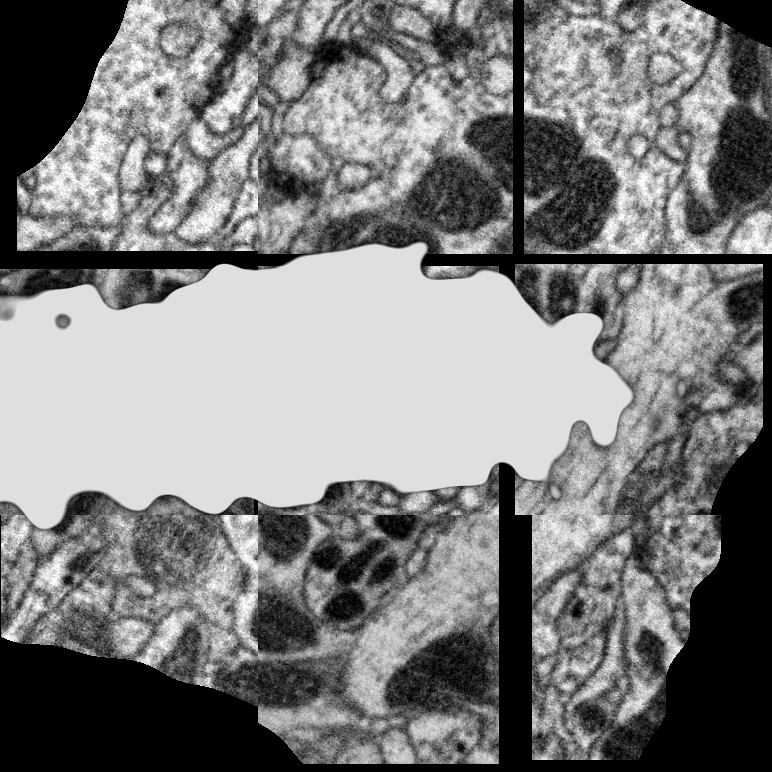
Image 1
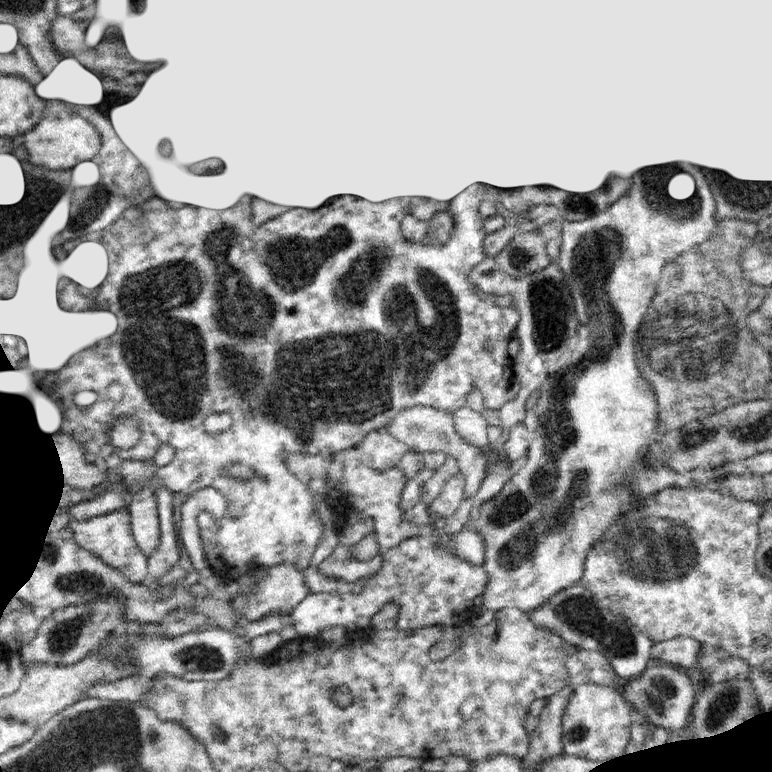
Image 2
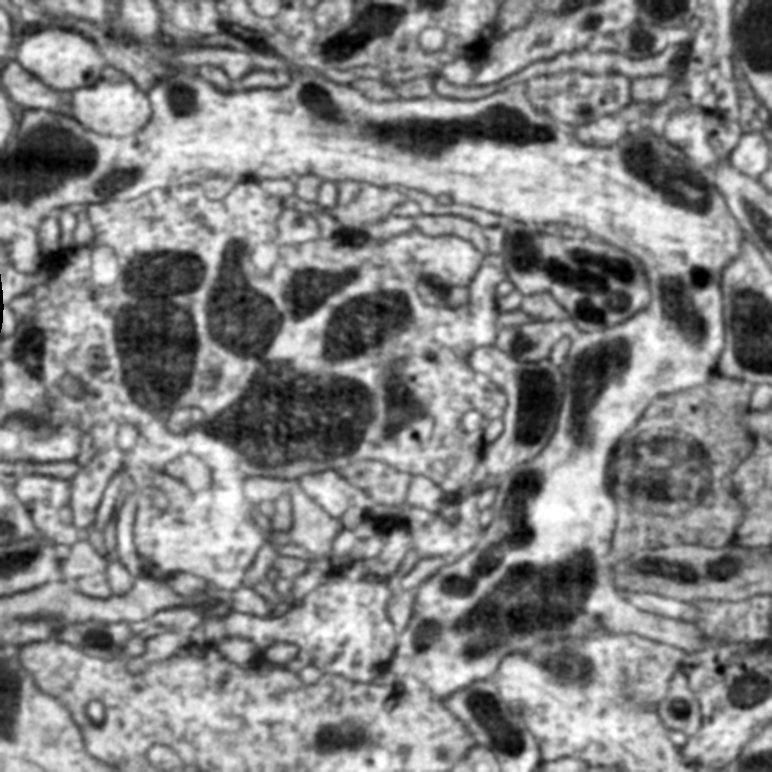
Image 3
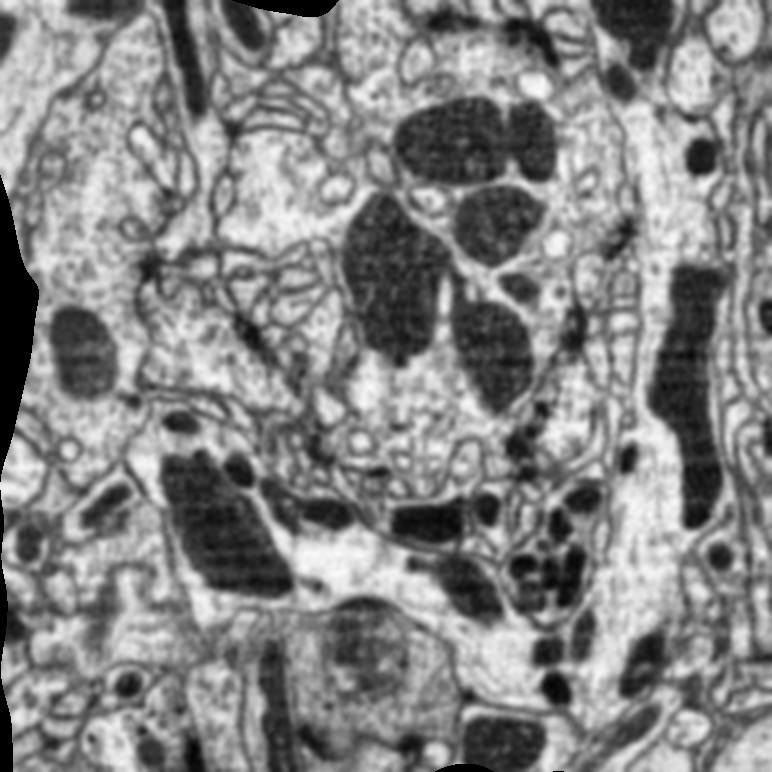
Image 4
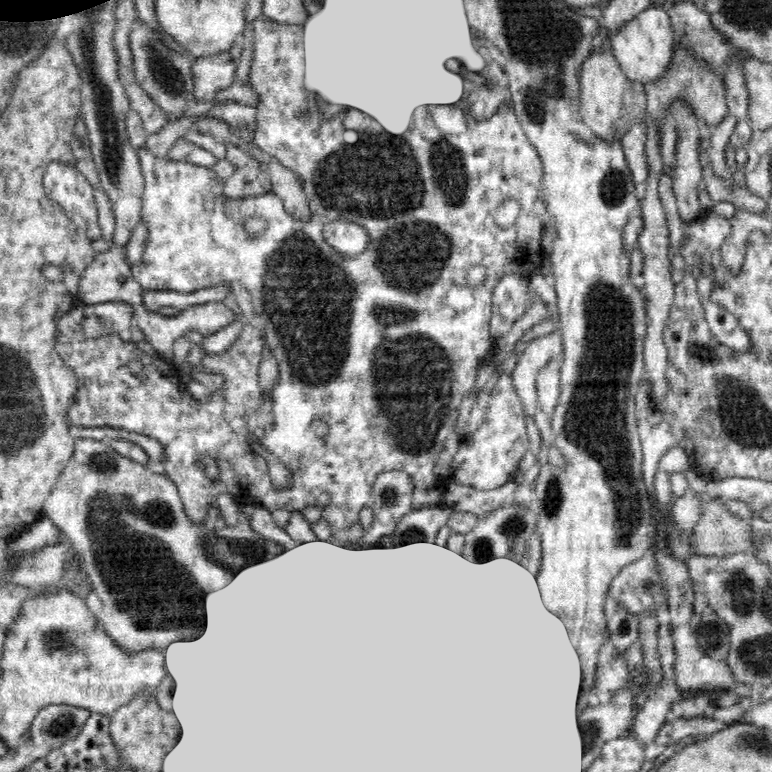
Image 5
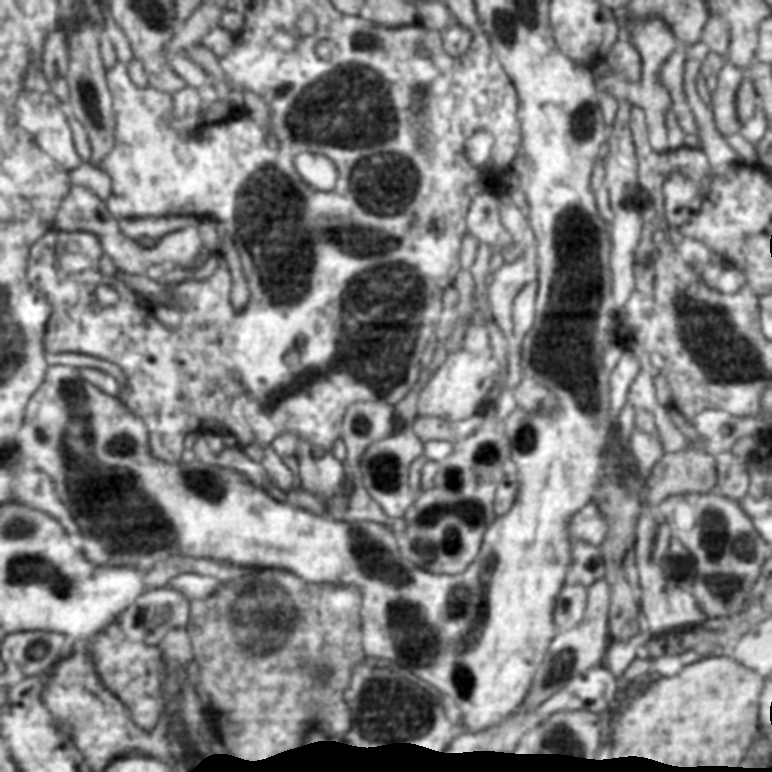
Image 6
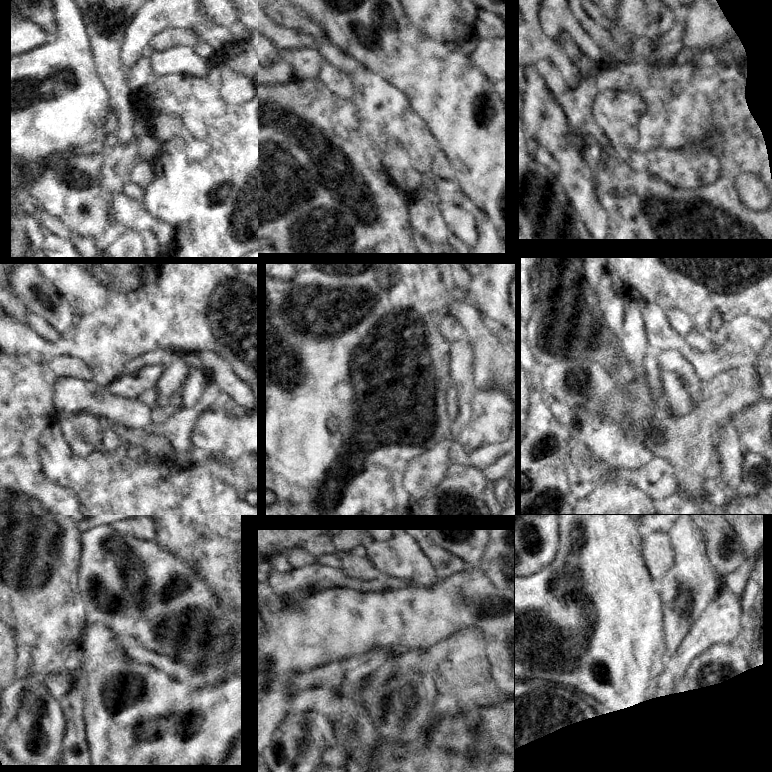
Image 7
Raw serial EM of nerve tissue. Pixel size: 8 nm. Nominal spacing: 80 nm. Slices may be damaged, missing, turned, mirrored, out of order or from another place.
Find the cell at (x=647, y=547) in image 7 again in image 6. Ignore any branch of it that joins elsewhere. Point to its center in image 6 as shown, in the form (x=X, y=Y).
(x=571, y=601)

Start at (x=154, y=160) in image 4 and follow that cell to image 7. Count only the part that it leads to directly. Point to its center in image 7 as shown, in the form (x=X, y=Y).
(x=342, y=333)

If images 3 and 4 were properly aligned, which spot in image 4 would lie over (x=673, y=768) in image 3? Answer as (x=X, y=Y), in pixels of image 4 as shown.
(x=70, y=680)

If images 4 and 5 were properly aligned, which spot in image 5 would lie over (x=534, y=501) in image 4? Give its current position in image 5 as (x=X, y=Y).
(x=459, y=531)

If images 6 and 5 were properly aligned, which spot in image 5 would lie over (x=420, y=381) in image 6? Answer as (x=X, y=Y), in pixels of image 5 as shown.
(x=448, y=452)

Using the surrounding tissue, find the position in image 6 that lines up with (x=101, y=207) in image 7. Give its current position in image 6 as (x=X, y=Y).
(x=172, y=56)

